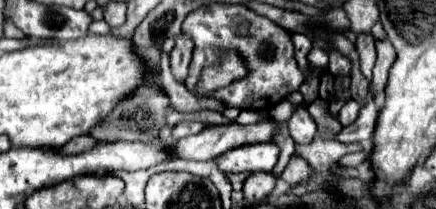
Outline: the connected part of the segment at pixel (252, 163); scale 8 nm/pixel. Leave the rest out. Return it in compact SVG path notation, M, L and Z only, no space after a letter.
M275 142L245 144L233 148L217 158L221 172L271 172L279 160L279 146Z

